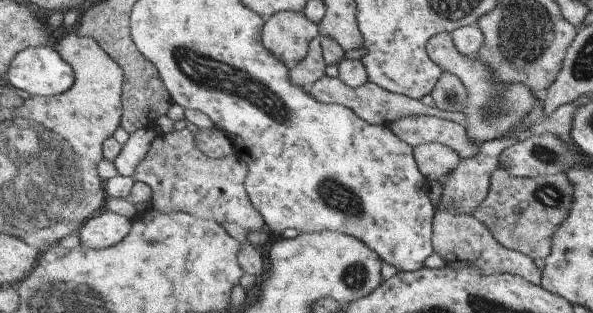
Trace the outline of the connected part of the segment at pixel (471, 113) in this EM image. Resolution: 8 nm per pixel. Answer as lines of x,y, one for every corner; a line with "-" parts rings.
440,33
433,36
427,44
430,58
439,64
444,71
460,77
468,91
468,104
462,114
467,116
468,136
476,145
488,141
504,139
517,127
520,127
527,116
535,110
541,96
535,96
526,83
501,83
488,63
474,57
465,58
463,52
455,45
452,33

